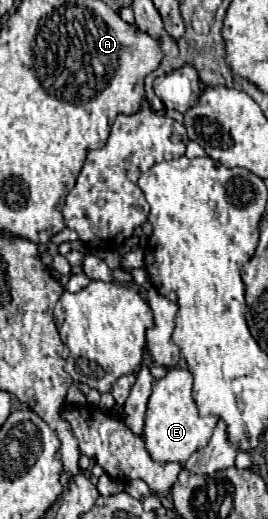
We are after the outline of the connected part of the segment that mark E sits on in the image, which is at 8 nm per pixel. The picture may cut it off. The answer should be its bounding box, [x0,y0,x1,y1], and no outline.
[144,369,218,463]

